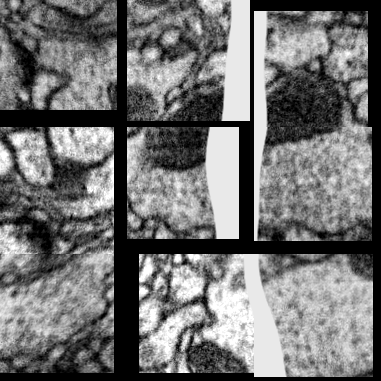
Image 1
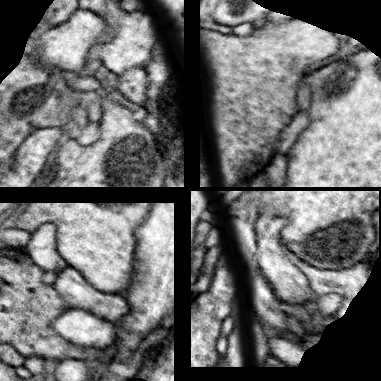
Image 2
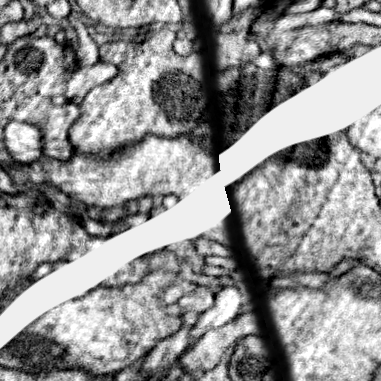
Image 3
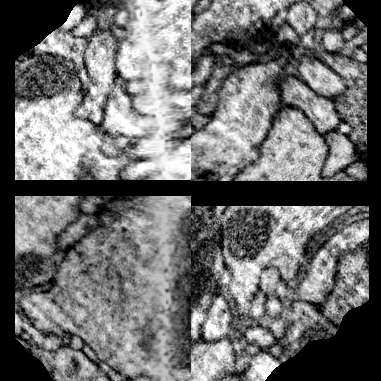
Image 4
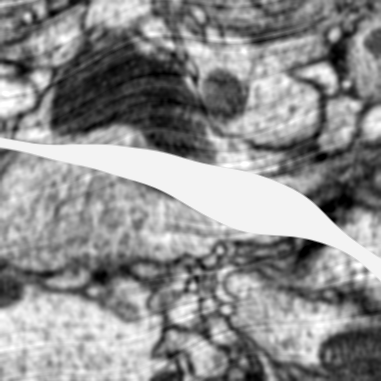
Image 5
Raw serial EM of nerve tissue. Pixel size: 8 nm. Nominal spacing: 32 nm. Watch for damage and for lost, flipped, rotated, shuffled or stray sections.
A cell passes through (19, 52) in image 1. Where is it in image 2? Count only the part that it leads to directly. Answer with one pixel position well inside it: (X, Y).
(10, 301)

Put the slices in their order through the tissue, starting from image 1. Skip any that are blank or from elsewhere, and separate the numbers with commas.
1, 5, 4, 2, 3

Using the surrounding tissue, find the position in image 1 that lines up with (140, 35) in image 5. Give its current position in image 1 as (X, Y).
(272, 82)

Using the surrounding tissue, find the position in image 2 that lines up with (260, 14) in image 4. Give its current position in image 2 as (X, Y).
(162, 369)

